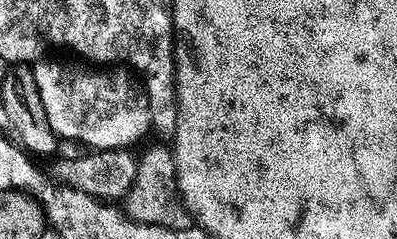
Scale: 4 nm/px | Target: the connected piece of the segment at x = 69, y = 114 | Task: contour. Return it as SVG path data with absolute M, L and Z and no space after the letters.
M52 58L37 62L32 72L46 121L61 140L73 139L96 151L113 151L119 147L135 148L135 143L152 131L153 106L145 88L132 80L131 70L101 69L96 65L63 63Z

